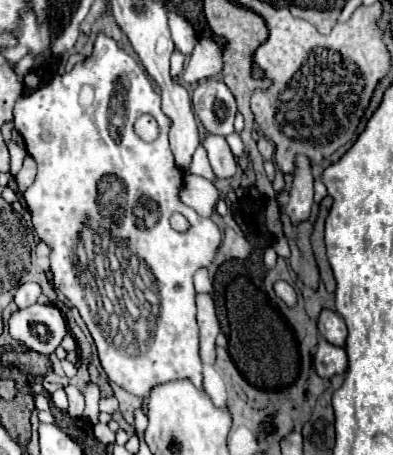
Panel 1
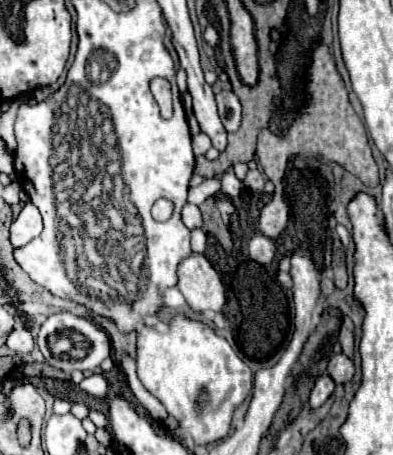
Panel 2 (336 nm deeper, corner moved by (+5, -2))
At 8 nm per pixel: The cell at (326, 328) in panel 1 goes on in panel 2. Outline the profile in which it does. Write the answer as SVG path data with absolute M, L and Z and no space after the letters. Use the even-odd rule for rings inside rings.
M341 352L341 354L333 354L333 356L329 358L327 372L329 372L329 376L331 376L337 384L345 384L347 380L351 380L351 378L353 378L355 368L353 368L351 358L349 358L349 356L345 356L345 354Z

